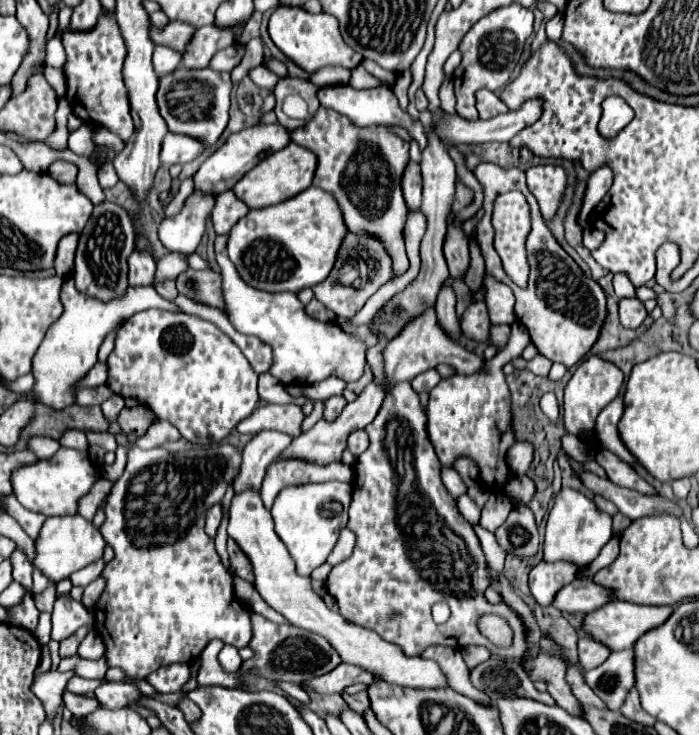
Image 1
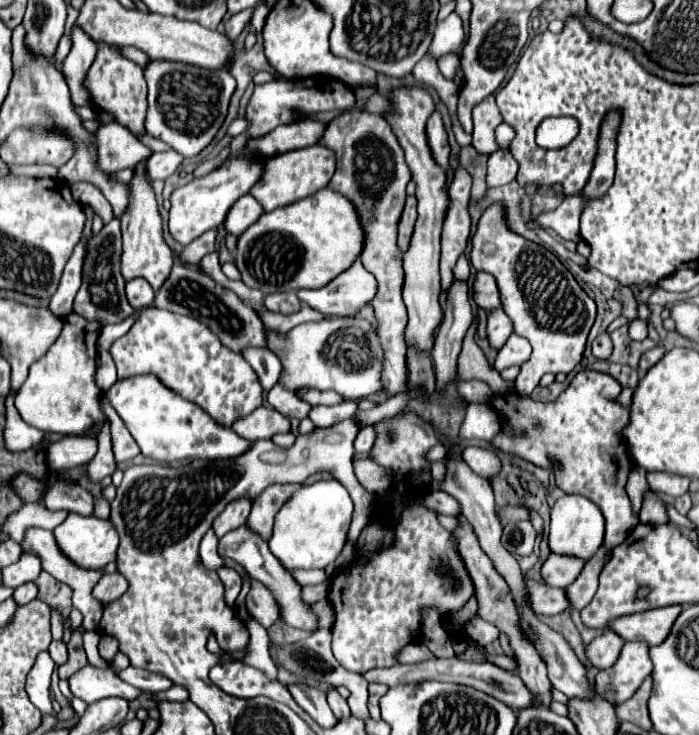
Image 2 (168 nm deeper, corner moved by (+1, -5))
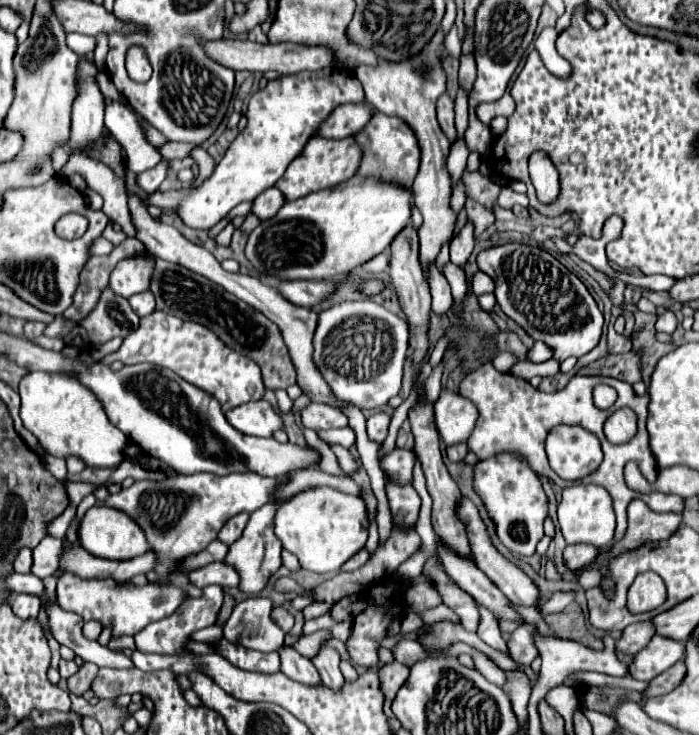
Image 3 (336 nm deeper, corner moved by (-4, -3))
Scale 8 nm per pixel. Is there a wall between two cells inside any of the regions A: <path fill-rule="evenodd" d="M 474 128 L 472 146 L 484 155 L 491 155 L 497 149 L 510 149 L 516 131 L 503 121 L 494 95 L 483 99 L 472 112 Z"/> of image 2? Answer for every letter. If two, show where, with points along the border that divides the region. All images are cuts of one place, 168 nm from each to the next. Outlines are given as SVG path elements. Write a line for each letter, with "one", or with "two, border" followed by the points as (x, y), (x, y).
A: two, border (502, 121), (494, 129), (494, 139), (498, 148)

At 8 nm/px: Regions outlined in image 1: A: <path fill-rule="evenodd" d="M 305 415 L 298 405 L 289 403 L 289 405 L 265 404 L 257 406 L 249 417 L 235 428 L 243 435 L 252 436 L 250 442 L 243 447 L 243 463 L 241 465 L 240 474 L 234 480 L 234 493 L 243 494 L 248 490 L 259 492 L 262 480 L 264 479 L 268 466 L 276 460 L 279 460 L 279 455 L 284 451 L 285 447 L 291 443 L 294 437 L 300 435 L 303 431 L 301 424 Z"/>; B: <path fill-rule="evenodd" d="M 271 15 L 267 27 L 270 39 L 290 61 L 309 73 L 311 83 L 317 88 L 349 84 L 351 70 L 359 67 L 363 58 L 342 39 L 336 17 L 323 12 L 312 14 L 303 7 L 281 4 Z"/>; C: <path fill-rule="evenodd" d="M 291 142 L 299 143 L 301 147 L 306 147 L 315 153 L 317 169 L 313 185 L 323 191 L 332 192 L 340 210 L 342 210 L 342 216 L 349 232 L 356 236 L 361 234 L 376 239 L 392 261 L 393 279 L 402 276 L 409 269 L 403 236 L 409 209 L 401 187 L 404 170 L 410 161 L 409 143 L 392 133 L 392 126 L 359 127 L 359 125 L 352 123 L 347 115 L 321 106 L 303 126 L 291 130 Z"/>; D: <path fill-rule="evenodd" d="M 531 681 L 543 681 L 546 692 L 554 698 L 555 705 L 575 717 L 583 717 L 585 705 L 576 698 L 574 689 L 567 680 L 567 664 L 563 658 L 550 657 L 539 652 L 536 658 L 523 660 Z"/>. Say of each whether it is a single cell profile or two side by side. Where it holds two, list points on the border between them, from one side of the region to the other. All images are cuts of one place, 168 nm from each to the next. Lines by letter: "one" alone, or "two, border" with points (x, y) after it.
A: two, border (252, 436), (260, 430), (274, 429), (285, 432), (293, 437)
B: two, border (350, 70), (339, 65), (327, 65), (317, 68), (309, 74)
C: one
D: one

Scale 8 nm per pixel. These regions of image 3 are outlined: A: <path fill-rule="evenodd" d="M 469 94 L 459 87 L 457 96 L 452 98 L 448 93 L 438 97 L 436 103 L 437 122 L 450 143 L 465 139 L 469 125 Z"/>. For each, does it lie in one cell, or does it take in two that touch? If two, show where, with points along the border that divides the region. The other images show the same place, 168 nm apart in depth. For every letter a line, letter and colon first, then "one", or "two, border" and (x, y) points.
A: two, border (455, 99), (454, 120), (455, 140)

